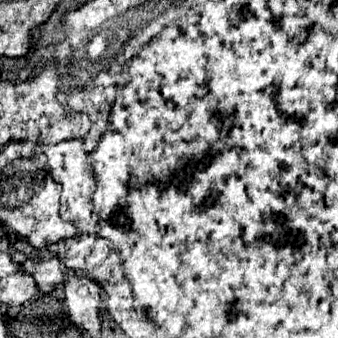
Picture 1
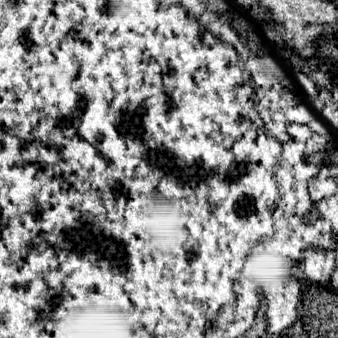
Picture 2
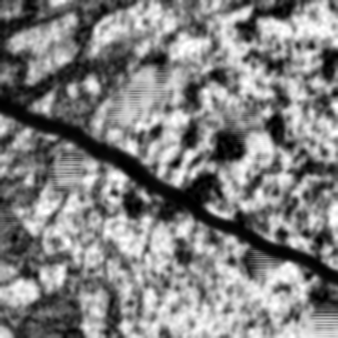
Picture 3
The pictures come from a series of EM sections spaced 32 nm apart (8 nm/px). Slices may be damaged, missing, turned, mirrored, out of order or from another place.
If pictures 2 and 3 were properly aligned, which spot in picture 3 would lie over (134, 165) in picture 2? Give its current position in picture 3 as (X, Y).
(224, 195)

